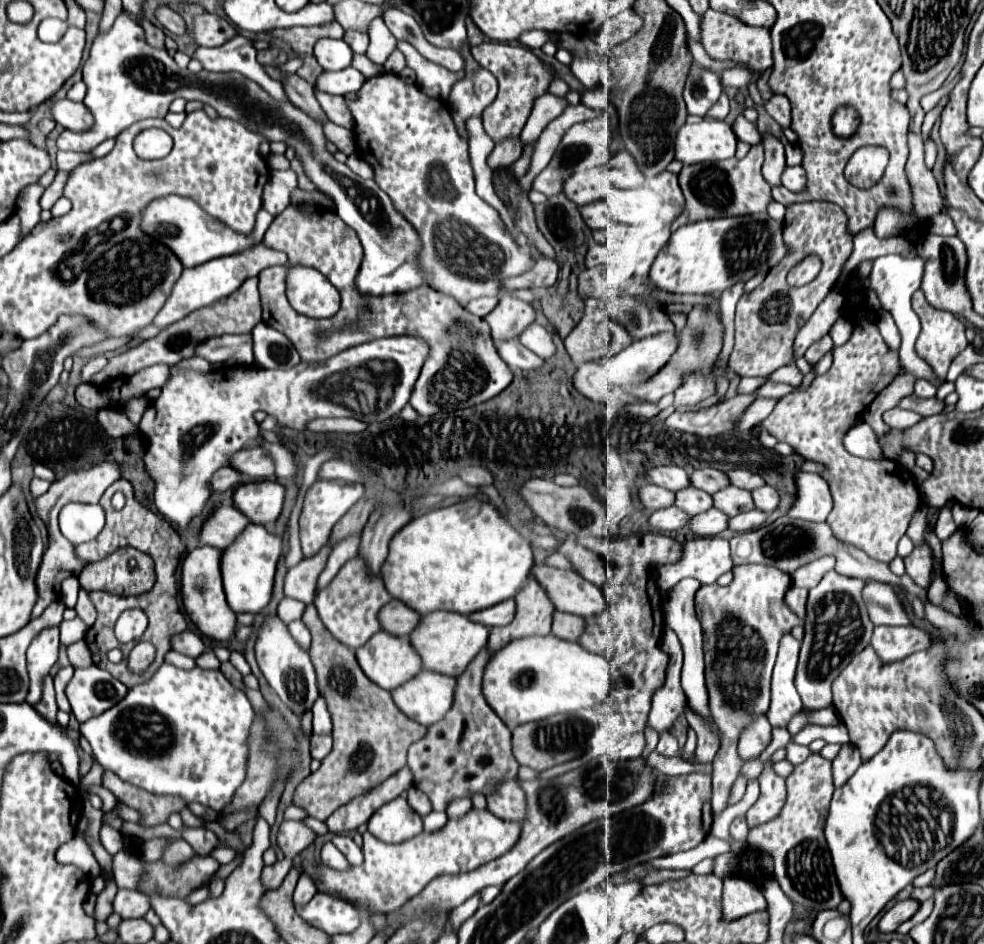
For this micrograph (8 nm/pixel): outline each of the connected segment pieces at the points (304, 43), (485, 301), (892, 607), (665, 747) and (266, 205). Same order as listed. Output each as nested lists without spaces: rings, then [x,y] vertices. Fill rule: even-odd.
[[[329,22],[329,24],[321,24],[321,26],[309,26],[309,28],[285,28],[285,30],[273,30],[275,38],[287,40],[289,46],[293,48],[295,54],[311,54],[313,46],[319,38],[343,38],[343,28],[339,22]]]
[[[477,298],[477,300],[471,300],[465,308],[471,312],[471,314],[475,314],[475,316],[487,316],[495,306],[497,306],[497,302],[499,302],[499,298]]]
[[[865,580],[865,582],[867,586],[863,590],[863,598],[867,602],[873,624],[889,624],[889,626],[911,626],[913,624],[893,586],[875,582],[875,580]]]
[[[671,732],[659,734],[657,752],[659,752],[659,754],[663,754],[663,756],[677,756],[677,752],[679,752],[679,744],[677,744],[677,738],[675,738]]]
[[[293,170],[271,172],[263,192],[263,208],[273,216],[279,215],[289,205],[291,192],[297,186],[297,176]]]

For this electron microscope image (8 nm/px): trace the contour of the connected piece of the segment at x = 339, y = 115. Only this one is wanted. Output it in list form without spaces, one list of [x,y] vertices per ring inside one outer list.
[[[317,92],[315,96],[317,96],[317,100],[319,100],[319,104],[325,110],[329,120],[333,120],[335,124],[345,126],[345,128],[353,126],[353,116],[349,114],[349,108],[345,106],[343,96],[329,96],[329,94],[323,94],[323,92]]]

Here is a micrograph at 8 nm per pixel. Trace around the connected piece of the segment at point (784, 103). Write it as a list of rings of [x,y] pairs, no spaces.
[[[775,94],[767,104],[765,104],[767,112],[783,126],[787,128],[791,124],[791,104],[789,104],[789,98],[783,96],[783,94]]]

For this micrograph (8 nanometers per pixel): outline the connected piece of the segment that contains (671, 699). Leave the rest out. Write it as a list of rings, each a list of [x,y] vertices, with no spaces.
[[[665,628],[661,648],[665,650],[665,654],[669,654],[669,666],[663,686],[657,688],[651,698],[651,714],[647,722],[657,732],[669,730],[675,718],[679,714],[685,714],[687,710],[687,698],[681,690],[681,642],[673,630]]]

